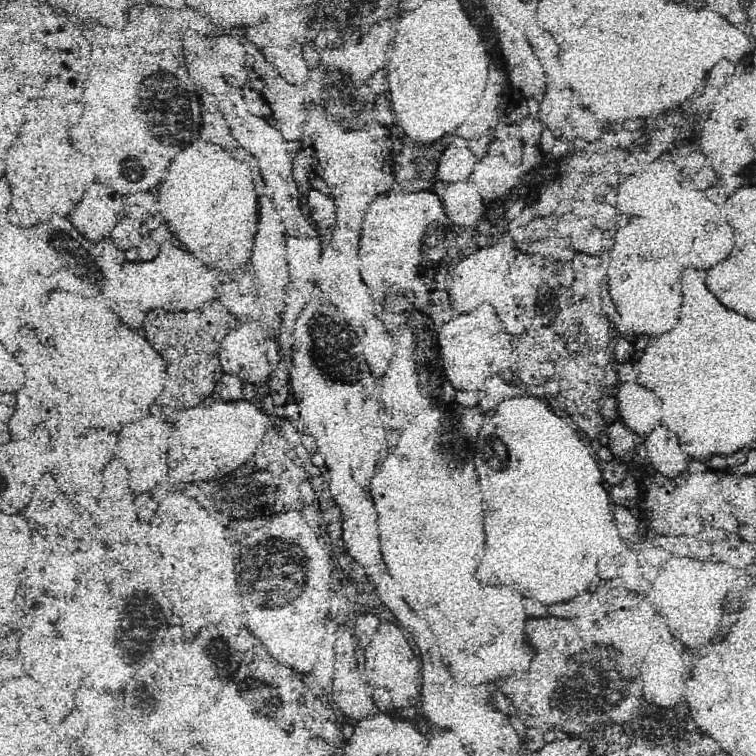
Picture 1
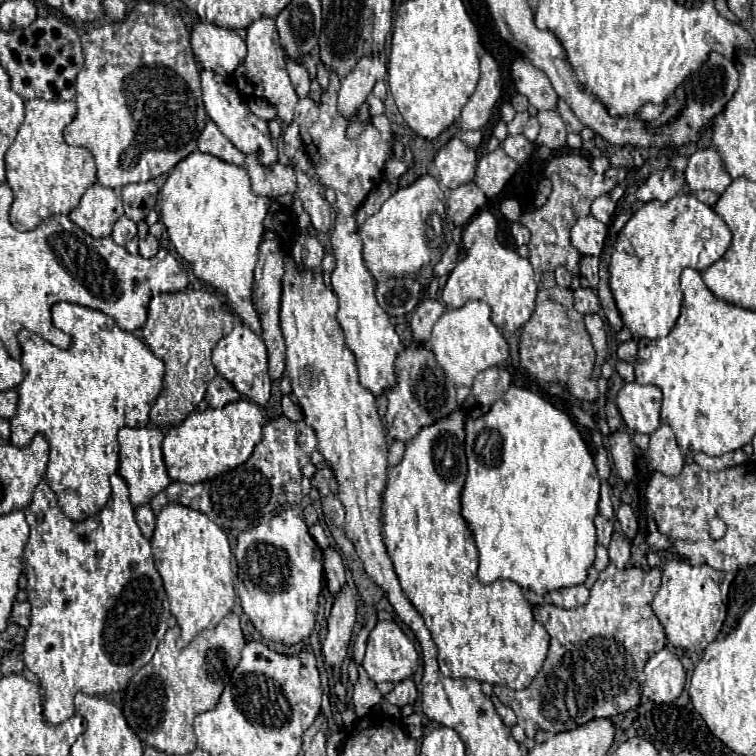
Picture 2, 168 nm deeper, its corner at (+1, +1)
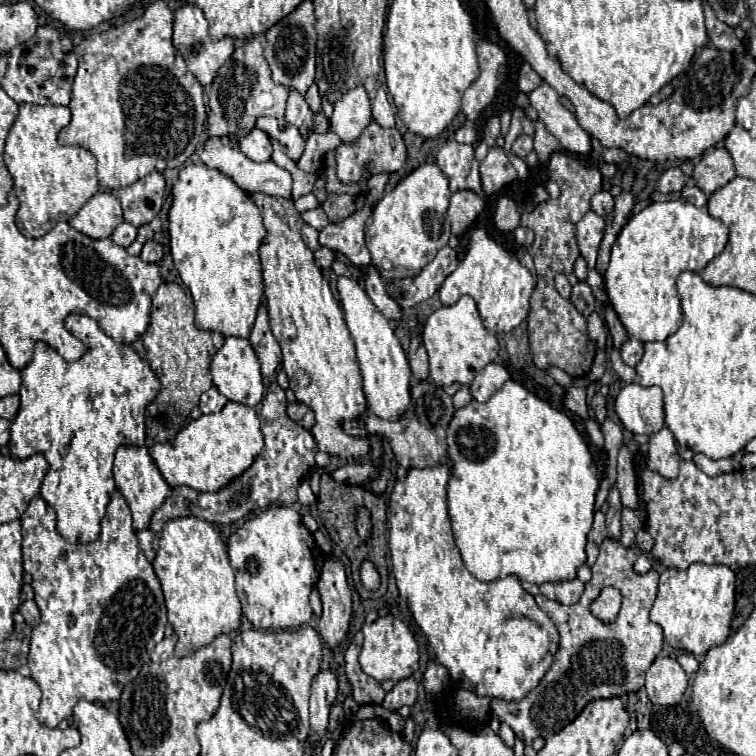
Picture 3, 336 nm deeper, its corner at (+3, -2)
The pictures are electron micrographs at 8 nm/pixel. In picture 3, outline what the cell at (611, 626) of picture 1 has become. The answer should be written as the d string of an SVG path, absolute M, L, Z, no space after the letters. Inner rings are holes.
M605 538L597 562L591 566L593 576L585 584L585 592L575 606L559 604L545 598L543 594L535 596L537 604L551 616L561 636L555 662L541 678L539 686L535 686L521 702L491 700L493 716L497 716L499 722L511 726L515 736L525 744L563 730L565 718L567 722L575 720L587 702L635 692L645 684L645 672L663 646L663 628L649 620L649 610L657 596L659 574L655 570L637 574L633 570L635 558L637 554L629 548L623 548L619 540ZM605 586L615 586L623 594L621 612L611 624L599 622L589 610L589 602L595 600Z

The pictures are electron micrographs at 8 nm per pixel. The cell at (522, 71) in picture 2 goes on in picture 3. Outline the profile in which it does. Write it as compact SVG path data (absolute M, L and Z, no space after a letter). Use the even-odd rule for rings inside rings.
M547 82L535 88L529 94L529 100L539 114L539 120L563 144L565 150L575 154L587 154L591 150L591 136L579 126L575 114L559 102L557 92Z

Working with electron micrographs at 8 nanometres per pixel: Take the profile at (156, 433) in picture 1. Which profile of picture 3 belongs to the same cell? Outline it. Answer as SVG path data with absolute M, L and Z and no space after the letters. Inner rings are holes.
M121 446L115 454L115 462L113 462L113 478L115 478L115 486L117 486L117 492L125 498L131 514L133 514L133 528L139 532L139 530L145 530L151 522L151 516L153 512L169 498L171 494L171 488L169 484L163 480L161 472L157 470L153 458L149 456L149 450L143 446L143 448L137 448L137 446Z

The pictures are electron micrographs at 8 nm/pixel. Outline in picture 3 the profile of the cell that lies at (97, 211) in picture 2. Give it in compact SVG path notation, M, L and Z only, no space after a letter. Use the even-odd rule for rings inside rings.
M97 192L69 224L89 238L107 238L123 222L121 204L111 192Z

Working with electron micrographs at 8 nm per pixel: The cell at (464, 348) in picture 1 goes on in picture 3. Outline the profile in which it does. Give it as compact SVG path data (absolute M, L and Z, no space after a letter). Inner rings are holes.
M461 296L453 306L441 306L439 310L435 310L425 320L421 340L429 356L431 380L437 386L449 386L455 382L471 384L471 370L483 370L489 362L495 360L499 352L499 342L483 328L475 300L471 300L471 296Z

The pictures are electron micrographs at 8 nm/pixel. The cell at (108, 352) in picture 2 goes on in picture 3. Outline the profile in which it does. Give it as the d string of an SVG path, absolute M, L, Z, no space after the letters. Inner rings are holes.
M71 314L65 320L67 330L77 336L89 350L75 362L63 360L45 342L35 344L33 360L21 370L21 408L11 426L9 448L15 458L29 458L43 454L49 462L49 474L41 484L41 498L53 508L57 516L57 532L67 542L95 542L99 536L99 524L105 516L105 508L115 492L113 482L113 458L119 446L143 446L145 444L145 408L159 392L159 380L143 362L137 352L105 336L97 322L89 316Z

